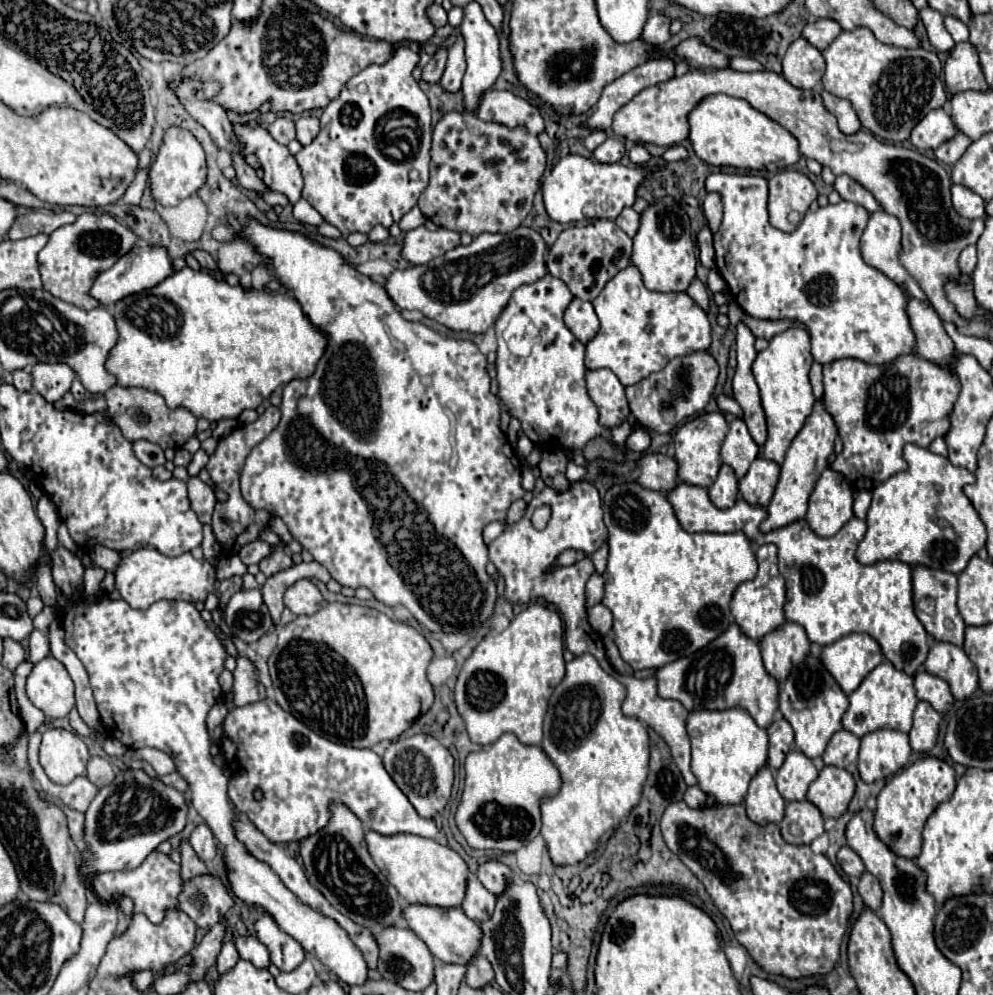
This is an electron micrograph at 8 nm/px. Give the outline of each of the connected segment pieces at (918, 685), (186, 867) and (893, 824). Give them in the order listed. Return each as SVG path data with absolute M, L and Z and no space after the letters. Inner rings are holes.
M918 672L914 678L914 688L916 688L916 696L918 700L928 702L936 712L944 714L950 710L950 706L954 704L954 698L950 694L948 684L928 672Z
M182 842L180 850L182 850L182 878L184 880L192 880L196 876L208 874L206 864L196 856L196 852L192 850L192 846L188 842Z
M920 758L908 768L900 770L886 780L886 786L878 794L878 808L874 812L874 832L876 836L900 858L916 860L920 854L922 828L930 814L948 798L952 798L956 788L954 768L938 758Z

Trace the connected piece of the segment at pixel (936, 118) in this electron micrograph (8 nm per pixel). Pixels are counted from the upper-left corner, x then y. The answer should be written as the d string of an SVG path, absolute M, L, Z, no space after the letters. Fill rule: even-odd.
M932 110L928 112L912 130L910 142L918 150L936 150L940 144L952 140L958 128L954 126L950 114L946 110Z

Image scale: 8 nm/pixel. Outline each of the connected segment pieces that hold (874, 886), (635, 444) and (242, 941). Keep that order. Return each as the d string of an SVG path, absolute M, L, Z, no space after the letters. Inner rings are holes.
M864 872L864 874L860 876L858 894L862 896L864 904L866 904L870 910L876 912L876 910L882 906L882 894L884 894L884 892L882 892L878 880L876 880L872 874L868 874L868 872Z
M640 426L634 428L632 434L630 434L628 440L626 440L626 446L628 446L630 450L644 452L644 450L650 446L650 436L648 436L648 432L644 432Z
M238 936L236 938L236 950L238 950L240 958L250 960L256 968L268 968L268 964L270 964L266 946L254 936Z

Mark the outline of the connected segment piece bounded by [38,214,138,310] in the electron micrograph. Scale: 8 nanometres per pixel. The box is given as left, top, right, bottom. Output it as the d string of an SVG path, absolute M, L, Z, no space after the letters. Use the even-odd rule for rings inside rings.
M82 214L74 224L54 230L48 244L38 254L44 288L56 298L90 310L98 306L98 302L92 302L92 298L88 298L88 286L92 286L96 274L108 270L118 258L128 254L136 242L138 236L110 214Z

